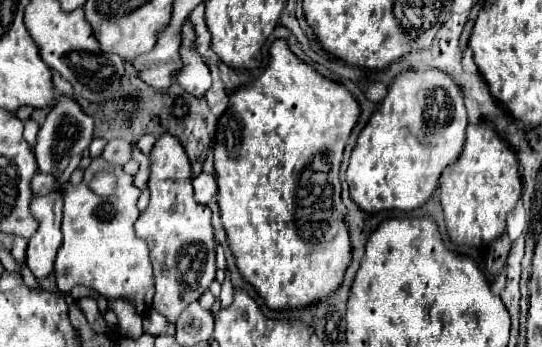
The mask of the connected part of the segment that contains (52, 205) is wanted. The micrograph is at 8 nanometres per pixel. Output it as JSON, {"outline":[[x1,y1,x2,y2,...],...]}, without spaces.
{"outline":[[51,193,35,197,35,201,31,201,31,215,39,227,27,243,27,267,39,279,53,271,55,253,61,245,63,195]]}

